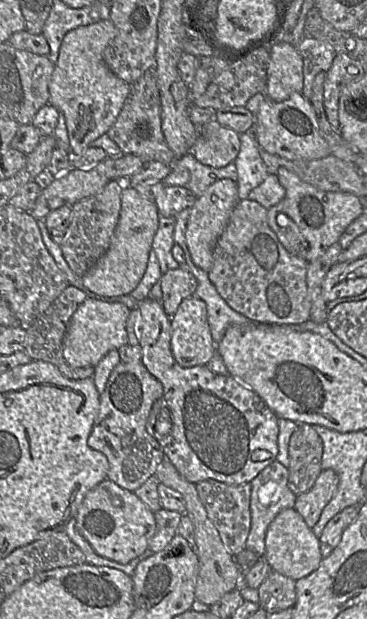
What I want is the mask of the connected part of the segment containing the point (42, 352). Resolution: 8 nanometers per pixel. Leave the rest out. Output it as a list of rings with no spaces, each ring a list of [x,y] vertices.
[[[67,286],[54,302],[30,325],[23,351],[33,361],[45,361],[55,365],[64,376],[70,379],[85,379],[92,377],[95,367],[72,367],[63,357],[63,340],[70,319],[76,309],[87,299],[88,294],[76,286]]]

